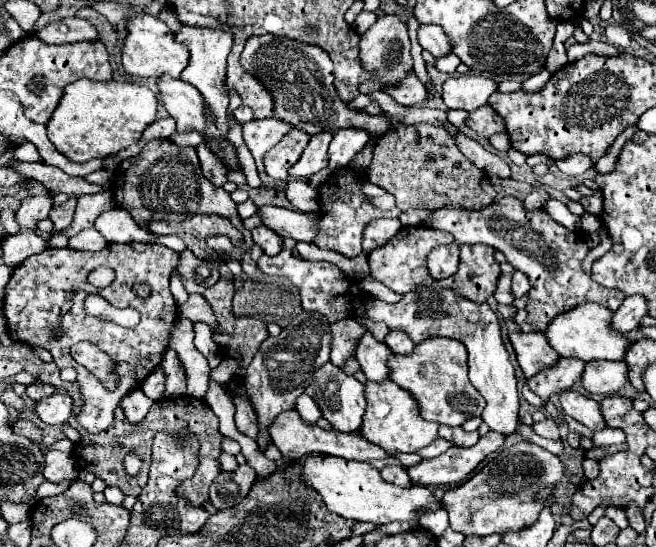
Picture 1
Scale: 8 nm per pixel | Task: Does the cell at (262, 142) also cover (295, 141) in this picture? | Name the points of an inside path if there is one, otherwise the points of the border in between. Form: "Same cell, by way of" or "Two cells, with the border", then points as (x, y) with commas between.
Two cells, with the border (265, 170), (263, 157), (265, 157), (266, 152), (269, 152), (271, 147), (279, 143), (285, 135), (288, 135), (292, 127)

